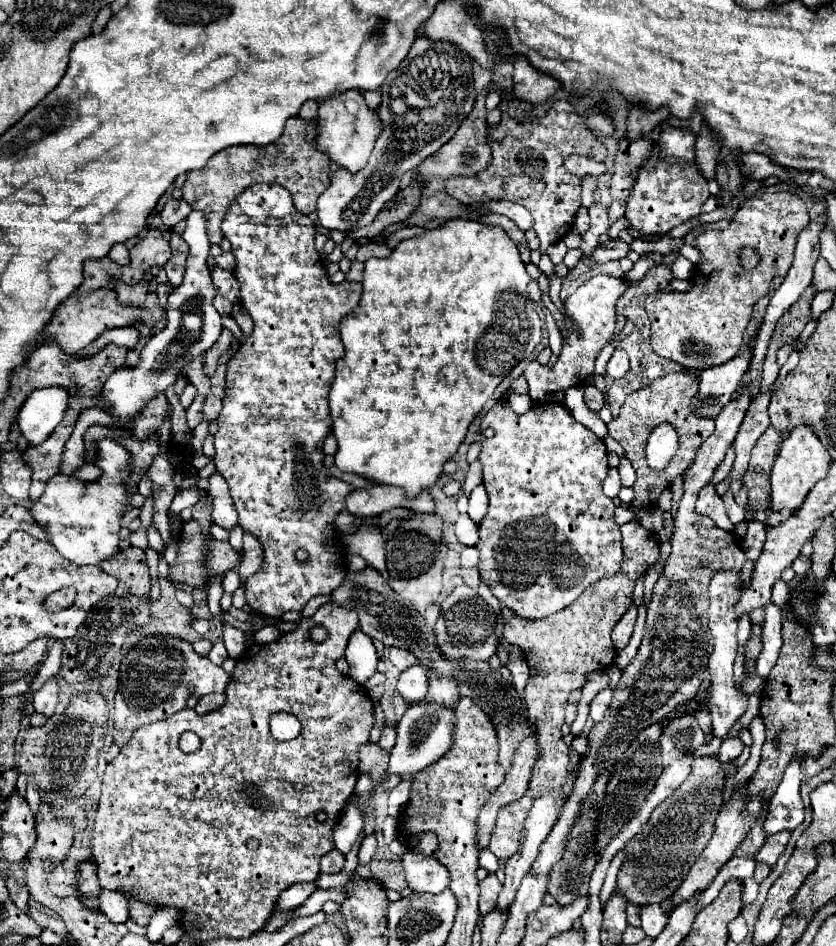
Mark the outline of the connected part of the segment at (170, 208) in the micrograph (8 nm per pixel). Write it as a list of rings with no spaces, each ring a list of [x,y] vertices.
[[[170,199],[170,201],[164,205],[164,209],[160,211],[160,217],[162,217],[162,223],[164,223],[166,227],[174,227],[178,221],[186,219],[190,211],[192,211],[192,207],[190,207],[184,199],[180,199],[180,201]]]

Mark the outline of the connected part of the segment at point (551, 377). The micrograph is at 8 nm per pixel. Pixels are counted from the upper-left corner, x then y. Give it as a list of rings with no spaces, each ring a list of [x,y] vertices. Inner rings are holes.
[[[594,275],[586,283],[582,283],[566,301],[564,301],[564,325],[568,335],[562,337],[562,351],[556,357],[554,365],[540,364],[536,359],[530,361],[524,369],[524,377],[530,385],[530,399],[532,401],[544,401],[546,391],[566,391],[570,387],[582,387],[588,383],[588,377],[594,375],[594,361],[598,353],[610,343],[614,329],[616,329],[616,299],[626,291],[628,283],[622,279],[606,277],[606,275]],[[574,325],[578,325],[580,333],[574,331]]]

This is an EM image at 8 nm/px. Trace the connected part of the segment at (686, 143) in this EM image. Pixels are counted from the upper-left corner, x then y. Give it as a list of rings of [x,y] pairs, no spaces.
[[[668,125],[662,127],[660,139],[652,145],[652,155],[640,169],[632,193],[626,199],[626,217],[640,233],[666,233],[700,215],[710,193],[706,179],[700,175],[694,161],[694,143],[696,135],[692,131]]]

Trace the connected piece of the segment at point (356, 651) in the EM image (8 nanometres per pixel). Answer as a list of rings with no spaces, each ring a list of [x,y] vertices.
[[[352,633],[346,647],[346,661],[350,665],[348,675],[362,685],[370,675],[374,675],[378,665],[378,655],[372,639],[364,633]]]

